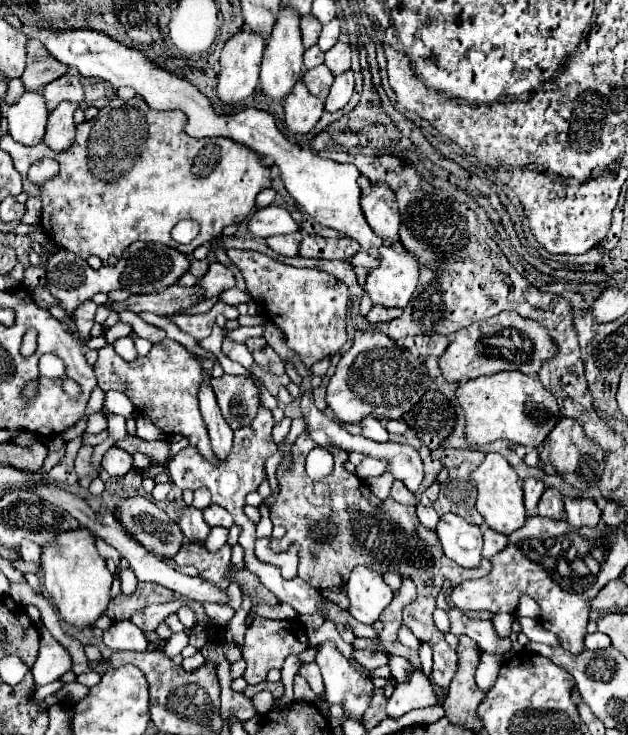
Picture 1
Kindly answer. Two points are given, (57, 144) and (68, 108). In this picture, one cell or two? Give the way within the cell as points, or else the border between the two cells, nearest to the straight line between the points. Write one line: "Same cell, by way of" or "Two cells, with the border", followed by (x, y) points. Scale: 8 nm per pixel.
Same cell, by way of (58, 125)

